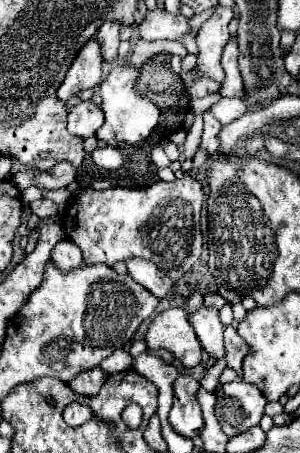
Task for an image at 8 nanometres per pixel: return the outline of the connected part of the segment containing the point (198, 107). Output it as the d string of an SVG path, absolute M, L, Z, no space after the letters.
M213 93L204 98L194 99L191 101L191 107L195 114L202 115L206 110L210 109L213 104L221 99L219 94Z

